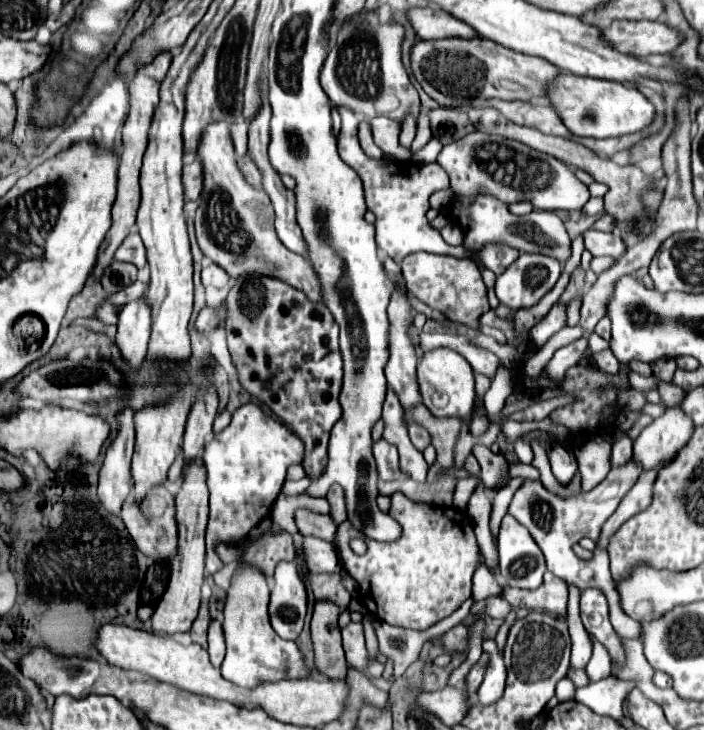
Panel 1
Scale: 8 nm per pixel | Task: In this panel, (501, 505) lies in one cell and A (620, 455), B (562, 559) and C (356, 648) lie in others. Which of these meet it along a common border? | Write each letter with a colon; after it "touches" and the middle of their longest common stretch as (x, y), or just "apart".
A: apart
B: touches (518, 488)
C: apart

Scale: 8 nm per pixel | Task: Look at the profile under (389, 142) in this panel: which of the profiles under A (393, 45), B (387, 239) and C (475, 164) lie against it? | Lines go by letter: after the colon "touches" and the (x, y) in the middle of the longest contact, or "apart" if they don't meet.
A: touches (386, 117)
B: touches (402, 160)
C: apart

